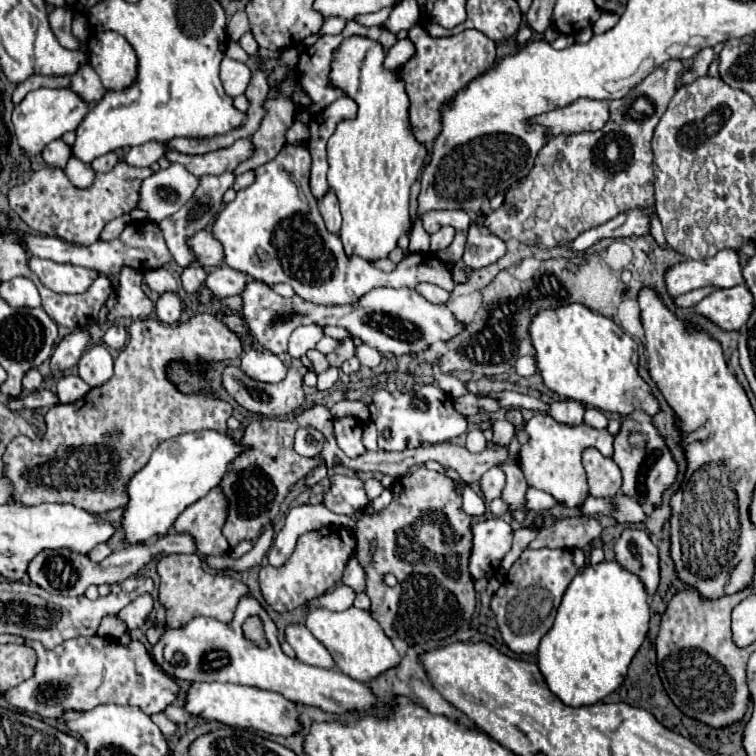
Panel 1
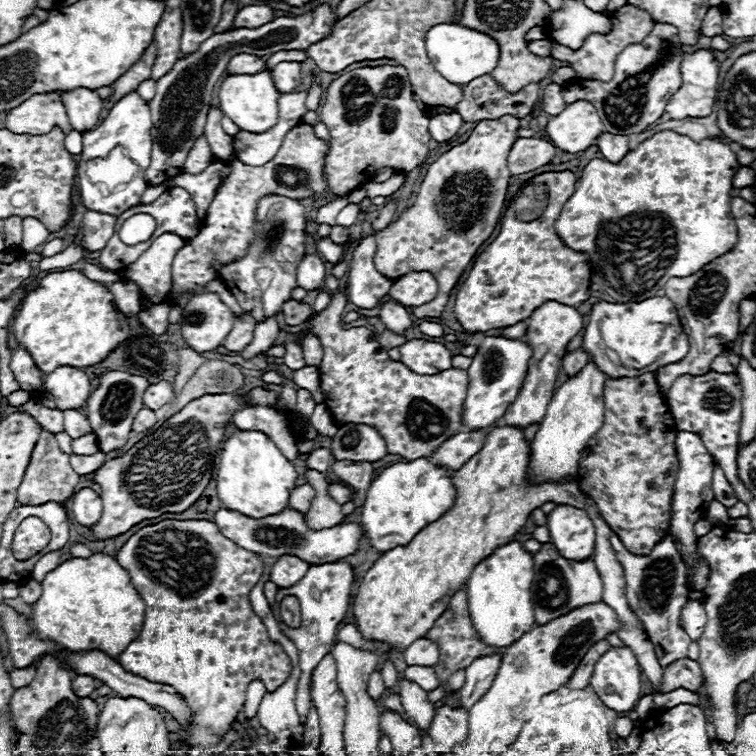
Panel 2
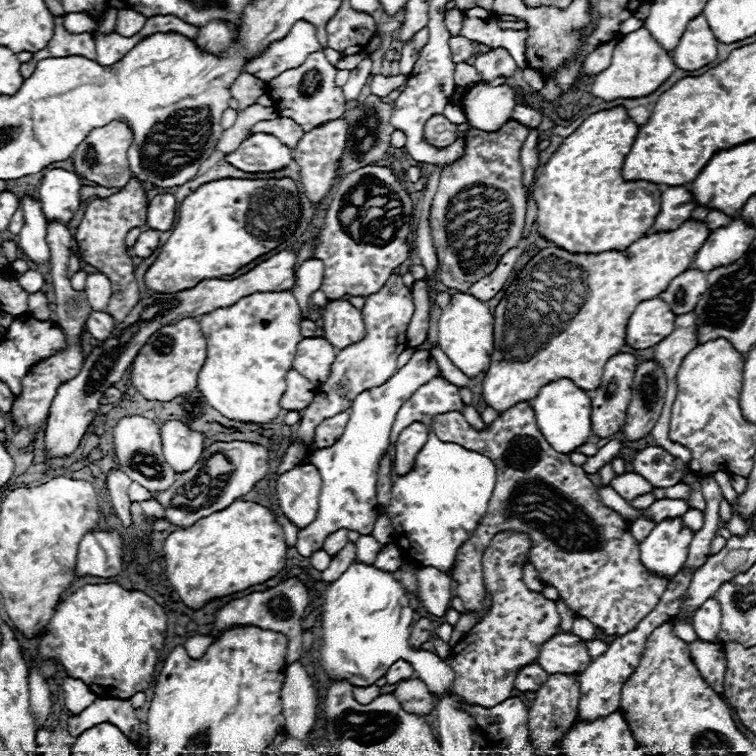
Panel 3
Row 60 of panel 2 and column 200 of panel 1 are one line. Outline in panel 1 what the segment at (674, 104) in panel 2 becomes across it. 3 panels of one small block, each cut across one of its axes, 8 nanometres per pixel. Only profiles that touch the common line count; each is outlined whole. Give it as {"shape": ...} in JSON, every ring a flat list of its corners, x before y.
{"shape":[[192,682,184,694,184,710,204,720,216,720,236,728,254,728,274,736,290,736,300,730,296,704,284,696,252,686,222,684,222,682]]}

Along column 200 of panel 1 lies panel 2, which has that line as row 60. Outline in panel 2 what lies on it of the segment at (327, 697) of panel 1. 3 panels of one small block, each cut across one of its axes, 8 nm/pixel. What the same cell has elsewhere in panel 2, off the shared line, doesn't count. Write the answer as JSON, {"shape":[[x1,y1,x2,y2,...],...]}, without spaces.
{"shape":[[656,24,640,44,630,44,618,54,614,78,610,82,580,78,576,84,562,86,562,96,566,104,572,104,574,100,590,100,598,108,606,132,630,136,646,130,664,114,670,96,682,86,680,62,682,50,678,30,670,24]]}

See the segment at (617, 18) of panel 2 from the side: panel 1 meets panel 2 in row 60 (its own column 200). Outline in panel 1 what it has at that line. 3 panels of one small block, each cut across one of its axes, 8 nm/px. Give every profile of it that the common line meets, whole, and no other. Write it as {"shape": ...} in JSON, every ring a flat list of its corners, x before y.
{"shape":[[170,554,164,556,158,562,158,574,160,574,160,588,158,588,158,600,162,606,166,606,168,614,166,620,172,622,172,626,182,626,184,622,192,620,194,616,210,616,220,622,230,622,234,608,240,600,240,596,248,594,248,588,238,582,236,578,228,574,218,574,202,568,202,562,196,554]]}

